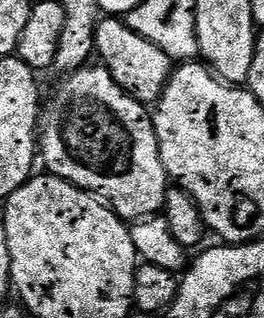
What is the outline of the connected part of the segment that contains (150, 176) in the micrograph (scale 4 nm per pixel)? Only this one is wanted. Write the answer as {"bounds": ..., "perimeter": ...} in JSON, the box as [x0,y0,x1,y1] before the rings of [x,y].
{"bounds":[38,66,170,222],"perimeter":[[[85,66],[71,73],[68,88],[73,92],[68,109],[57,120],[52,120],[42,128],[38,148],[42,153],[42,164],[49,173],[71,184],[77,184],[85,192],[91,192],[113,208],[125,222],[147,220],[165,211],[170,191],[168,171],[160,157],[160,143],[156,137],[156,125],[149,109],[132,95],[103,66]]]}

